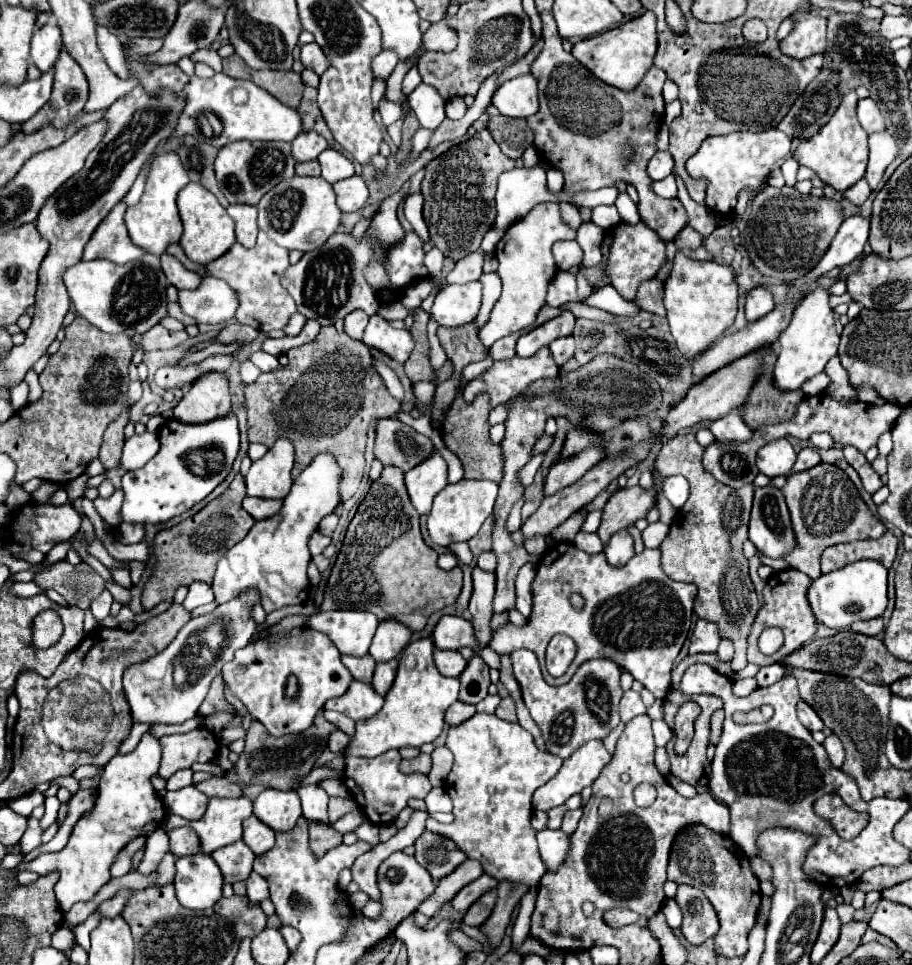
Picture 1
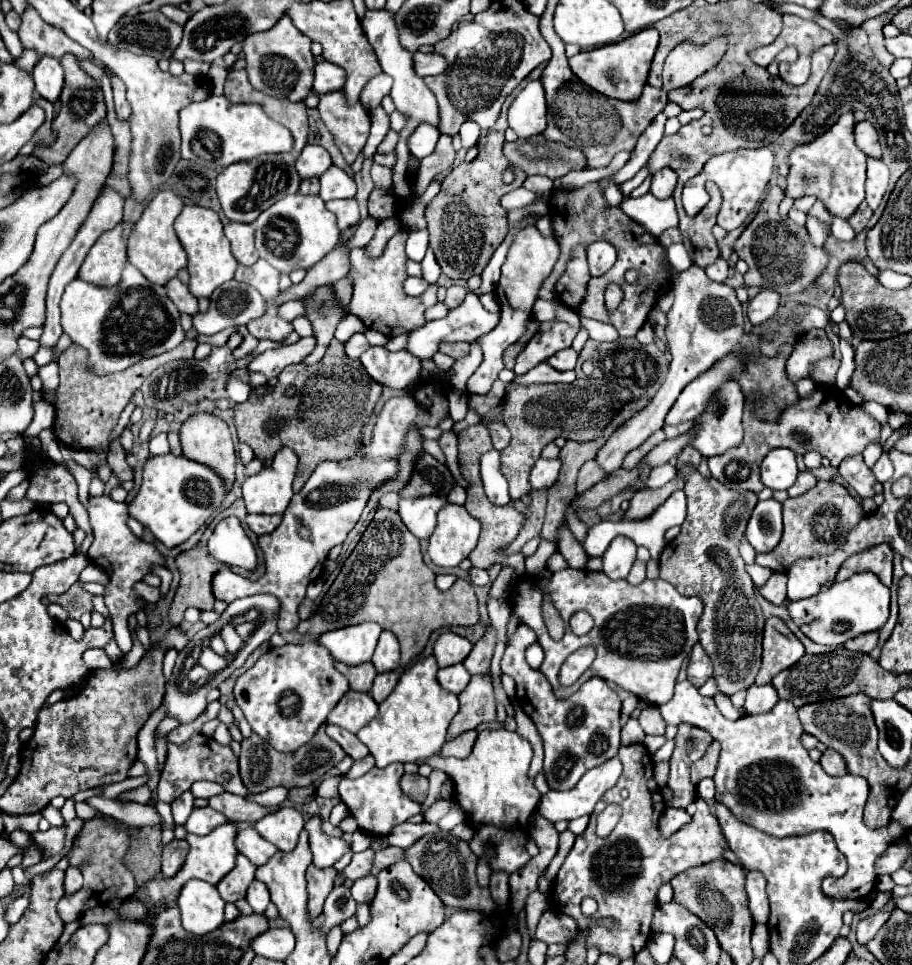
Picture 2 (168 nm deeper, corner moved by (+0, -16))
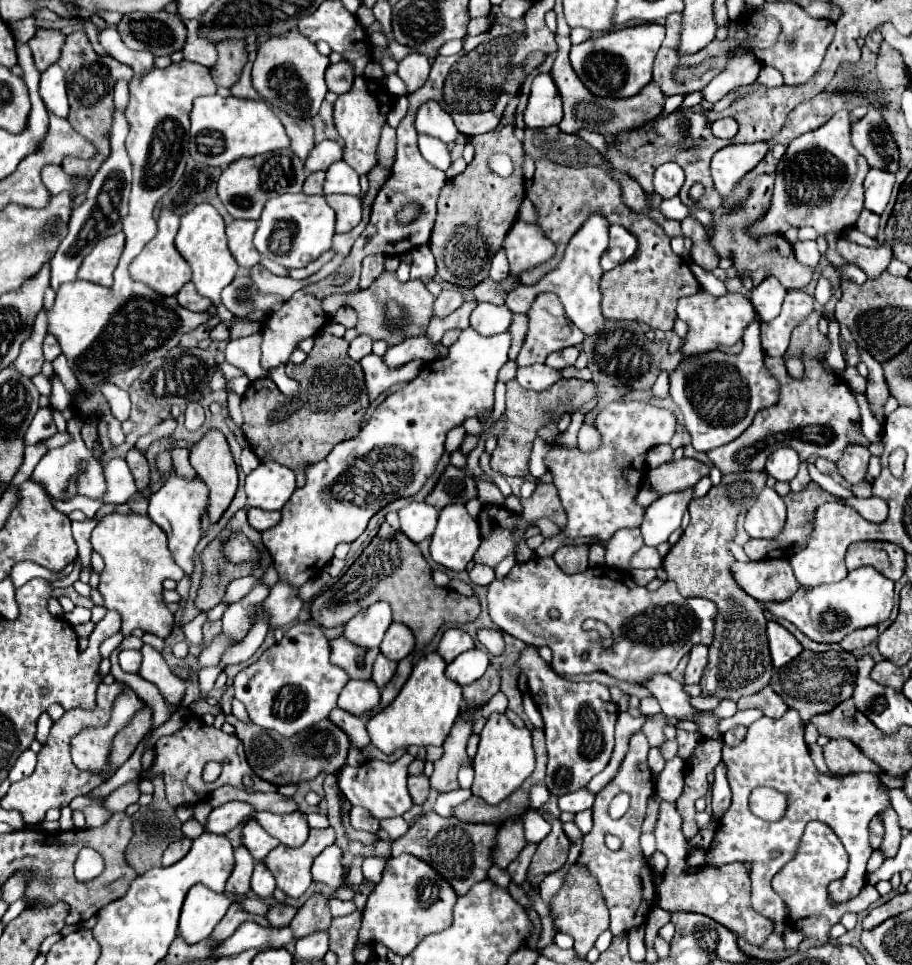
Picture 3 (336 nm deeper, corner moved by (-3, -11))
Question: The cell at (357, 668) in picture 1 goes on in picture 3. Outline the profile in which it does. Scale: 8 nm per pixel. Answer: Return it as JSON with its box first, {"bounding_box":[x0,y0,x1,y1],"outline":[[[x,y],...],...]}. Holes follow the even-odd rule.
{"bounding_box":[330,635,378,679],"outline":[[[344,635],[330,641],[330,659],[334,665],[342,667],[352,679],[370,679],[372,665],[378,649],[366,649],[350,643]]]}

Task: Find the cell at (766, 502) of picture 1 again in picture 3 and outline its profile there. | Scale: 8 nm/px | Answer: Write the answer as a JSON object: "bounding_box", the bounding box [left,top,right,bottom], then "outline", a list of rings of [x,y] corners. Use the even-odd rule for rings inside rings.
{"bounding_box":[744,487,786,539],"outline":[[[764,487],[762,493],[758,495],[758,501],[746,513],[744,529],[750,537],[774,539],[782,531],[784,521],[786,521],[786,505],[782,497],[774,489]]]}

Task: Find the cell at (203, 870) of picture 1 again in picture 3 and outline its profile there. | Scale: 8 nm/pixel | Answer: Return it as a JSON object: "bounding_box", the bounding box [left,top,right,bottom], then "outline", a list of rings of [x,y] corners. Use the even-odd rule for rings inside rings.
{"bounding_box":[178,885,232,945],"outline":[[[194,885],[186,895],[180,913],[178,935],[188,945],[208,939],[230,905],[232,901],[224,893],[214,893],[204,885]]]}

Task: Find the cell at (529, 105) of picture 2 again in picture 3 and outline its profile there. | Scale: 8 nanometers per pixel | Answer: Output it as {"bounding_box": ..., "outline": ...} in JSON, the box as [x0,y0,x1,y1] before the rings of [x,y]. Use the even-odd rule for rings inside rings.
{"bounding_box":[524,75,562,127],"outline":[[[536,75],[532,81],[532,91],[528,107],[524,111],[526,127],[550,127],[562,121],[562,99],[552,75]]]}

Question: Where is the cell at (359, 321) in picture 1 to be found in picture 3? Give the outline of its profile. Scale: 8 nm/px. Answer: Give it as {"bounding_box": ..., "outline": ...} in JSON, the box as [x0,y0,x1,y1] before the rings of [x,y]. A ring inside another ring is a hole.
{"bounding_box":[348,335,372,361],"outline":[[[358,335],[352,343],[350,343],[350,349],[348,349],[348,355],[354,359],[354,361],[360,361],[362,357],[366,357],[366,353],[372,351],[372,339],[366,337],[366,335]]]}

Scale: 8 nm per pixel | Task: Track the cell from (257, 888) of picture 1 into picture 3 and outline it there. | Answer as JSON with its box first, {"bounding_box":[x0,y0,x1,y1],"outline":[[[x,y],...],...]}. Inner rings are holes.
{"bounding_box":[252,863,276,897],"outline":[[[256,863],[254,867],[254,875],[252,875],[252,891],[258,897],[270,897],[276,889],[274,883],[274,875],[268,871],[268,867],[264,863]]]}

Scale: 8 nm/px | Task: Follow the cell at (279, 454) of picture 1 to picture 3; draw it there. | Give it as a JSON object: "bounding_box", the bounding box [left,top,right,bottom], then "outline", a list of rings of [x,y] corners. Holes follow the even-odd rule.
{"bounding_box":[246,463,296,511],"outline":[[[260,463],[246,477],[248,507],[280,511],[296,489],[296,475],[280,463]]]}

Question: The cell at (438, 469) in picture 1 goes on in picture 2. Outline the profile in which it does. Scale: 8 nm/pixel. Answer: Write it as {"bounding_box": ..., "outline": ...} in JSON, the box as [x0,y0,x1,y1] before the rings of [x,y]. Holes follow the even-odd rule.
{"bounding_box":[399,496,447,538],"outline":[[[419,496],[419,500],[401,498],[399,516],[417,538],[429,538],[437,524],[437,512],[447,504],[445,496]]]}

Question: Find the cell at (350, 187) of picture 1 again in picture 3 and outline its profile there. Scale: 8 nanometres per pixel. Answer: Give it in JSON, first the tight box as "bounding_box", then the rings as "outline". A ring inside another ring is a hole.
{"bounding_box":[326,195,360,233],"outline":[[[328,195],[326,203],[336,211],[336,233],[348,233],[360,223],[360,197]]]}

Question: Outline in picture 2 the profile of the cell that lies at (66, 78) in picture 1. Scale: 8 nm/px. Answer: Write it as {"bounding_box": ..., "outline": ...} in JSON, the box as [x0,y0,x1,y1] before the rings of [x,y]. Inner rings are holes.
{"bounding_box":[35,54,107,166],"outline":[[[65,54],[61,58],[61,66],[65,70],[65,86],[63,86],[59,100],[55,102],[55,118],[53,118],[53,126],[51,126],[57,138],[55,138],[55,144],[47,144],[47,148],[35,148],[35,156],[49,166],[65,162],[65,158],[69,156],[73,146],[91,130],[91,126],[95,126],[99,120],[103,120],[105,112],[107,112],[101,86],[79,68],[77,58],[73,54]]]}

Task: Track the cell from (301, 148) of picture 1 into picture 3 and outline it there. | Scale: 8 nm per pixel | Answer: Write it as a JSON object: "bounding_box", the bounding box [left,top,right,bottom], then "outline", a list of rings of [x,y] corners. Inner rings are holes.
{"bounding_box":[304,141,342,173],"outline":[[[322,141],[312,149],[304,165],[308,173],[314,173],[314,171],[326,171],[334,161],[340,159],[342,159],[342,147],[336,141]]]}

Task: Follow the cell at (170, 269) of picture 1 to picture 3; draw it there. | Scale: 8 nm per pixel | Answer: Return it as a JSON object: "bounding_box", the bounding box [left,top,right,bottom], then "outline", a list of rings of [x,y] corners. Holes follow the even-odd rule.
{"bounding_box":[176,283,212,311],"outline":[[[186,283],[186,285],[180,289],[180,293],[176,295],[176,299],[178,299],[178,303],[180,303],[182,307],[186,307],[186,309],[190,309],[190,311],[206,311],[206,309],[212,305],[210,299],[198,295],[194,283]]]}

